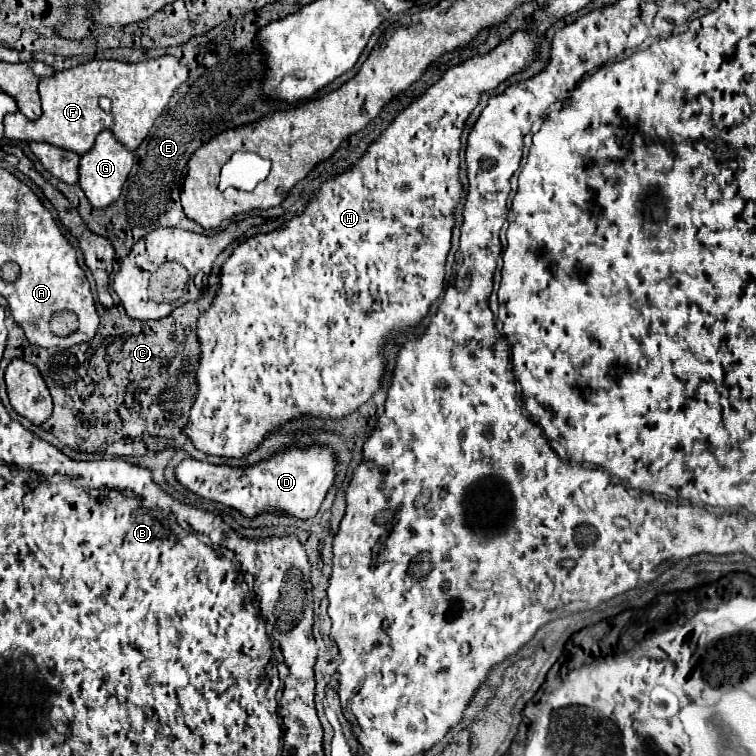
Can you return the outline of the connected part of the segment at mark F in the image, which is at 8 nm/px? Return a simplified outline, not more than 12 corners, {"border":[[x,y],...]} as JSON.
{"border":[[176,57],[88,61],[40,79],[8,141],[78,155],[102,129],[136,151],[188,79]]}

